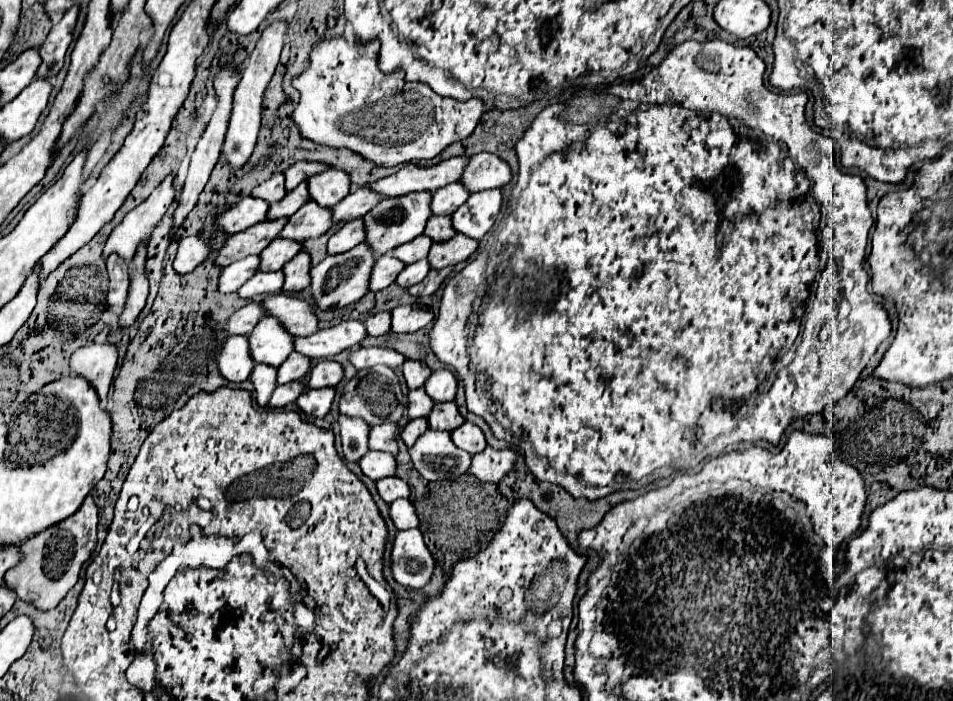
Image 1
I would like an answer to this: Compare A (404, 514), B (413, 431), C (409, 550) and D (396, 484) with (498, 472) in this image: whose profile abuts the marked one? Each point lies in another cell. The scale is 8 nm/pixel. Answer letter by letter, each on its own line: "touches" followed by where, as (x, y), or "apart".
A: apart
B: apart
C: apart
D: apart

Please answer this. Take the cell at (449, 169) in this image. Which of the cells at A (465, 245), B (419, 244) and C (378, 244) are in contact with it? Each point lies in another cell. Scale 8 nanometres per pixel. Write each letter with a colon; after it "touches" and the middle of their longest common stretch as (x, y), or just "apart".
A: apart
B: apart
C: touches (408, 193)

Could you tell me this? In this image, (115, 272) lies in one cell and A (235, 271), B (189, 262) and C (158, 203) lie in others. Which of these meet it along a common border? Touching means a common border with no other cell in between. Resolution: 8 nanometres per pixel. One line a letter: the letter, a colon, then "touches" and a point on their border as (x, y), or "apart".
A: apart
B: apart
C: touches (120, 257)

